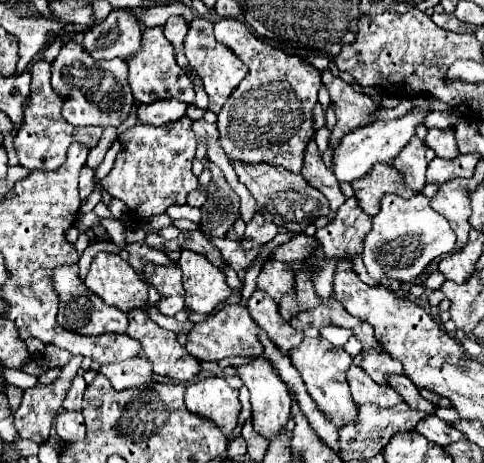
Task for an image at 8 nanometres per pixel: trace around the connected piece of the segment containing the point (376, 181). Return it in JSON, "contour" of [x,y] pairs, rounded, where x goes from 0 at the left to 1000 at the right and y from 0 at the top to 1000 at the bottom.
{"contour":[[[773,356],[764,374],[727,395],[731,421],[740,425],[748,451],[773,469],[785,451],[785,434],[798,417],[818,417],[826,425],[851,425],[855,413],[839,404],[835,382],[822,382],[822,365],[810,356]]]}

